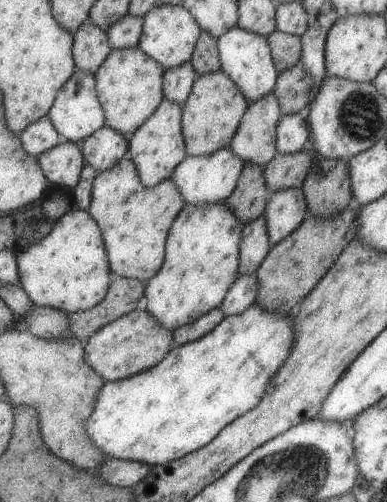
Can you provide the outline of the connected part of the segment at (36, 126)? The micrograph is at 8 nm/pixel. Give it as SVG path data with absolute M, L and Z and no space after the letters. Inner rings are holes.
M48 116L41 117L18 134L24 149L33 156L40 155L43 151L66 141L56 131Z

